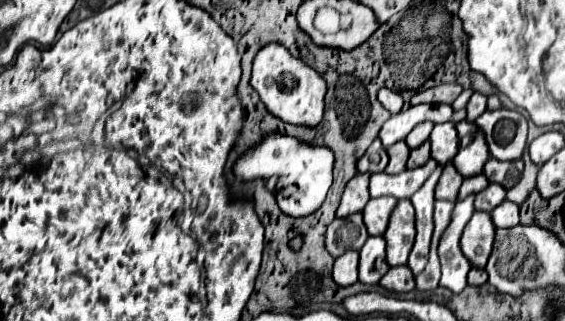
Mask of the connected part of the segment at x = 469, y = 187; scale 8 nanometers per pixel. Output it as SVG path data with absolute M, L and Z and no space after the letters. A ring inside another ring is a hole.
M484 174L464 178L464 184L462 184L462 188L460 188L460 198L466 198L468 194L478 194L478 192L484 190L486 186L488 186L488 178L486 178Z

